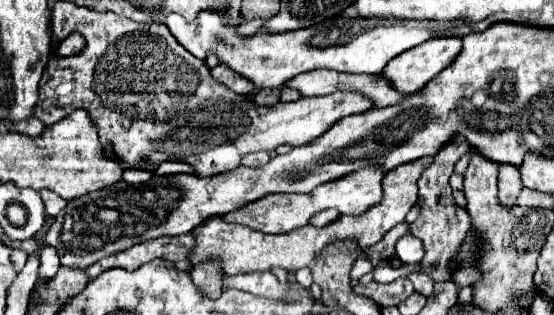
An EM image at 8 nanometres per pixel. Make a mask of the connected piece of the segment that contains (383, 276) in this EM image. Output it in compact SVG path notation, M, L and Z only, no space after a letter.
M378 263L376 269L372 271L372 279L378 281L378 283L392 283L400 277L408 277L410 273L416 273L420 271L422 265L390 265L390 263Z

